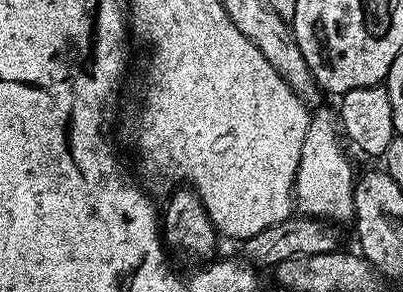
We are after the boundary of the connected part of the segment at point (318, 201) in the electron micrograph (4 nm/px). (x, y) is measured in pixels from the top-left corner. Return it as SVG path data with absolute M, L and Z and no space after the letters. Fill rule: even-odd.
M318 108L310 116L307 135L303 139L303 151L299 155L299 167L293 184L295 209L298 214L330 223L349 223L353 221L355 172L353 173L353 165L345 155L346 146L339 136L338 114L325 108Z

